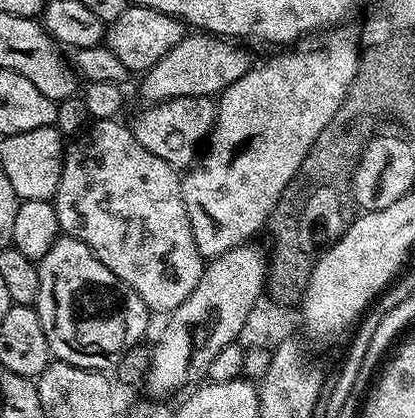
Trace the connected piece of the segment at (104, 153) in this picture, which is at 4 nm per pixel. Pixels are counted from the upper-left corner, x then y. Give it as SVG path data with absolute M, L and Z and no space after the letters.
M110 118L104 122L92 121L91 130L87 130L75 143L66 147L61 168L61 180L53 205L57 212L60 231L66 237L81 240L141 300L145 300L147 309L160 310L163 316L177 309L197 288L203 275L205 260L193 240L193 230L189 228L189 212L185 212L183 199L183 180L180 171L170 166L161 156L153 156L149 148L137 144L130 125Z

